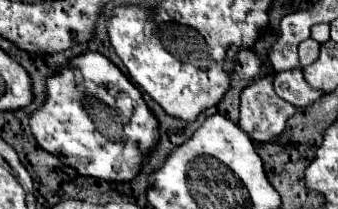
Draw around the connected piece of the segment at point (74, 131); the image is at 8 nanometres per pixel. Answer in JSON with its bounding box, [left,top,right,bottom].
[28,53,158,181]

